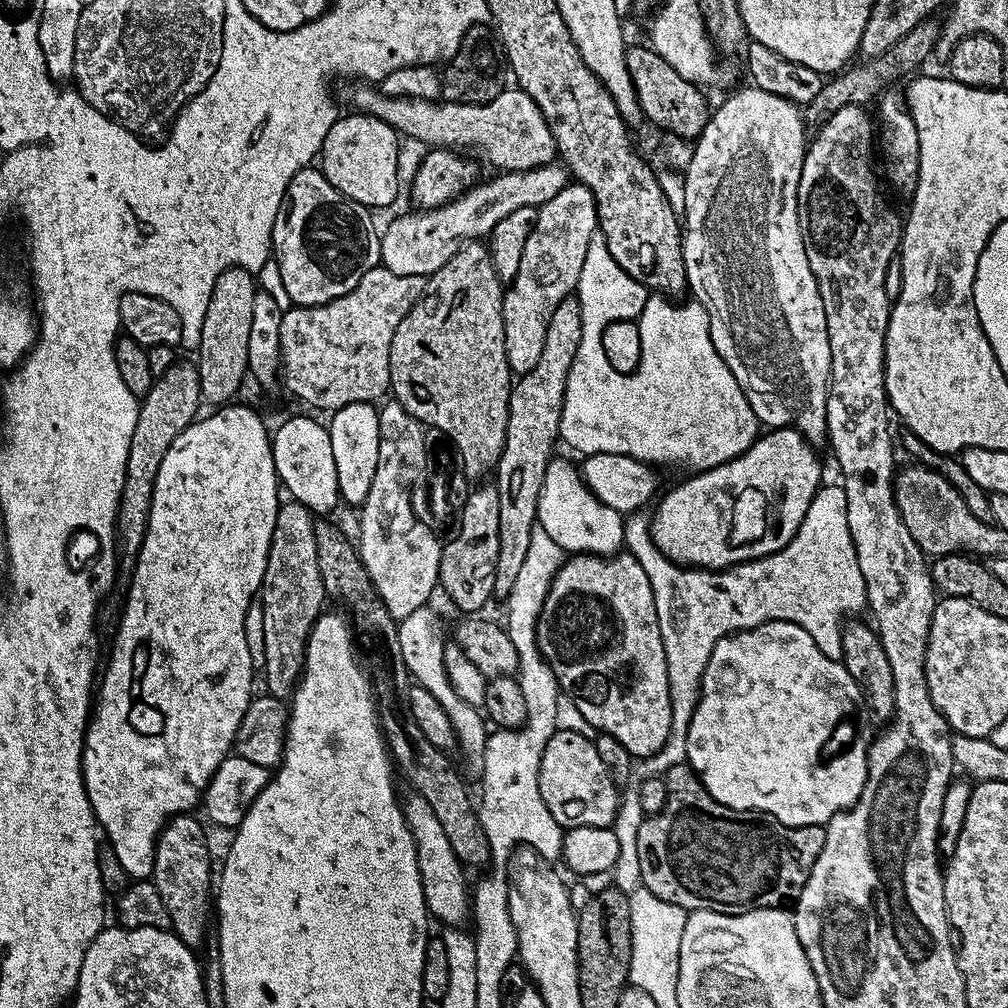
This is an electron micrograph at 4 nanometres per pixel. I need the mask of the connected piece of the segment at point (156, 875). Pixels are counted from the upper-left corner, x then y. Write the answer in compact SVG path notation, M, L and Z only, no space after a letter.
M195 815L173 816L160 831L156 840L154 870L151 881L158 890L168 916L171 931L188 948L199 949L206 936L208 914L212 912L212 889L214 868L210 864L210 846L204 828L195 820Z

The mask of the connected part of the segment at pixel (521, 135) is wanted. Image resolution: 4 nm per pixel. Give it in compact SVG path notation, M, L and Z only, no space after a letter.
M360 82L348 92L348 100L353 104L357 113L365 116L373 116L394 129L401 137L409 136L412 140L421 140L432 148L446 148L449 150L468 150L464 148L476 147L484 152L484 156L496 167L496 170L506 172L521 172L531 168L541 168L543 164L553 163L557 159L556 142L552 139L552 131L538 106L530 98L530 94L523 92L518 86L505 87L489 104L462 104L459 102L437 102L417 98L411 100L408 96L387 96L379 92L379 87L368 82Z

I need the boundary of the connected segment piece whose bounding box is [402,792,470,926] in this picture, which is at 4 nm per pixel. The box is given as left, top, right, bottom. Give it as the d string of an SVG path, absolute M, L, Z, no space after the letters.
M409 793L403 801L404 820L407 822L414 846L418 854L418 874L422 878L422 894L426 898L428 915L433 921L441 920L444 926L460 926L470 916L470 884L464 881L465 865L460 863L458 854L454 854L454 846L443 833L434 810L430 809L421 795Z

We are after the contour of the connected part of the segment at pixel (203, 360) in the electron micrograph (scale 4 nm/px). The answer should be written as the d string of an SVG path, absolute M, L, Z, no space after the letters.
M228 268L214 282L206 318L202 318L200 340L200 394L205 401L213 400L220 406L231 401L240 388L244 376L249 375L247 350L249 349L250 322L253 321L253 303L258 291L257 277L245 268Z

